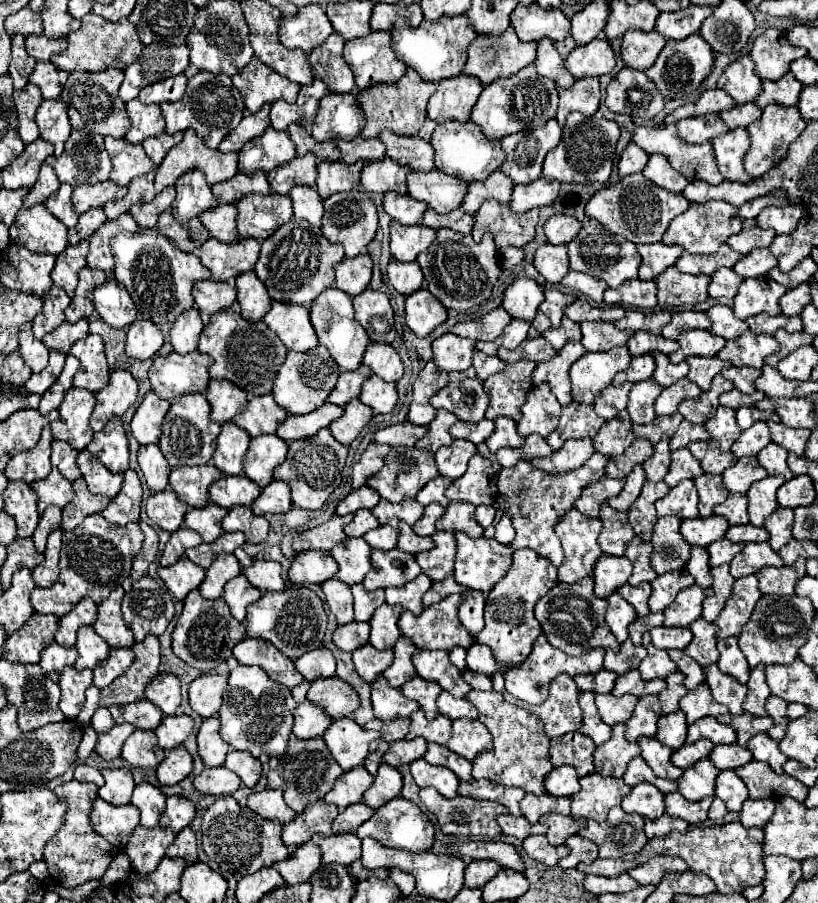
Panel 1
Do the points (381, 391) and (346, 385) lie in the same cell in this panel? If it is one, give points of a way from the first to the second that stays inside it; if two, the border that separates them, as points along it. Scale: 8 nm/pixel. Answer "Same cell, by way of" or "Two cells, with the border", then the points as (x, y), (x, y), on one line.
Two cells, with the border (358, 398), (361, 393), (361, 386), (363, 385), (363, 382), (365, 382), (365, 380), (367, 380), (369, 376), (372, 376), (372, 374)

